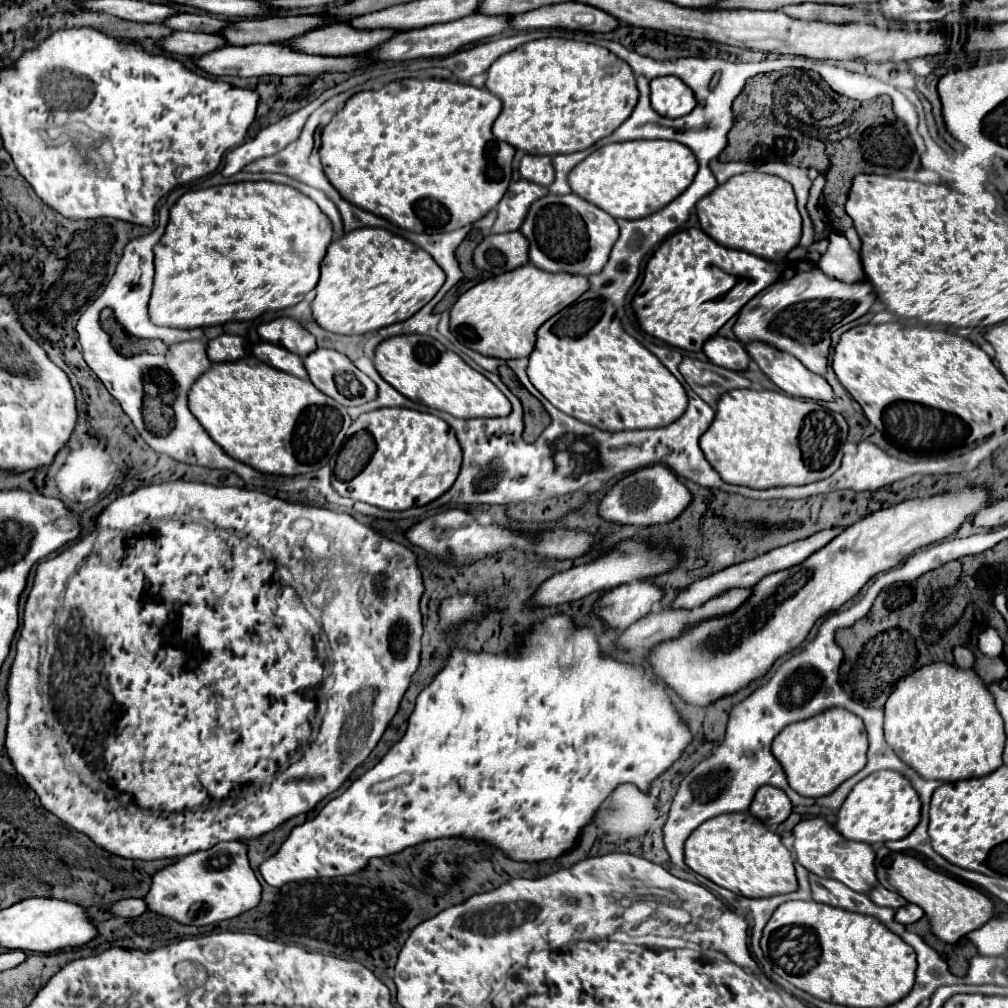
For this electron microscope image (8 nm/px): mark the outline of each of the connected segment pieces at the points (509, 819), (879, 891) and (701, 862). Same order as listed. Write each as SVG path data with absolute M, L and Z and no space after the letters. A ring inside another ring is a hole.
M564 612L533 625L524 635L520 652L521 654L517 657L509 657L509 655L453 651L445 669L441 669L435 675L435 679L431 681L431 685L427 685L419 693L415 709L409 717L407 733L403 735L403 739L399 743L395 743L391 747L391 751L371 771L367 771L363 777L359 777L355 783L351 783L351 787L343 795L331 799L313 819L295 827L291 831L291 835L285 839L285 843L279 847L279 851L261 863L259 873L263 875L263 879L273 887L281 887L281 885L293 883L293 881L351 875L351 873L357 873L359 869L363 869L371 857L387 857L387 855L403 851L405 847L413 847L421 841L439 839L439 837L453 837L453 835L461 835L461 837L469 837L469 839L485 839L485 841L493 843L497 849L505 851L507 857L521 859L521 861L555 859L575 845L579 831L589 823L589 819L595 815L595 811L601 807L601 803L609 797L609 793L619 783L633 783L639 789L649 789L651 781L657 779L663 771L667 771L681 757L683 749L689 745L691 733L685 727L685 723L679 719L675 709L669 705L669 701L663 693L663 683L657 681L645 665L631 667L631 665L617 663L617 661L609 659L607 655L603 655L599 651L599 645L595 641L593 631L591 629L575 629L571 618ZM401 773L411 773L411 783L393 787L385 793L375 793L377 783L395 779Z
M877 885L877 887L869 893L869 899L871 899L875 905L879 905L879 907L891 907L891 909L899 909L901 905L907 903L899 893L893 893L893 891L885 889L883 885Z
M749 813L717 815L705 821L703 825L699 825L685 843L685 865L691 867L695 873L707 877L709 881L743 897L773 897L773 895L783 895L797 889L793 857L789 849L781 843L781 837L777 833L769 831L761 821L757 821Z

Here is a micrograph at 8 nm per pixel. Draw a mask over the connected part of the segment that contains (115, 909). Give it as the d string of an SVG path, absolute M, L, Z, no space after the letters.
M125 899L125 901L117 901L117 905L109 907L109 911L117 917L139 917L147 909L149 907L145 905L145 899Z

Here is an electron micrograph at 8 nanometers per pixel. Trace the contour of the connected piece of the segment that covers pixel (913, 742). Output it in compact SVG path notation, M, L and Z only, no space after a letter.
M931 663L905 677L885 703L885 741L925 779L981 777L1001 765L1003 719L983 679L973 669Z

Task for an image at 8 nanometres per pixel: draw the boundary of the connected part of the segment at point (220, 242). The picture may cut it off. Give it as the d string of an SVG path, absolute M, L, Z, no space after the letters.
M248 181L246 183L229 183L219 187L207 187L197 191L187 191L177 199L177 203L169 209L169 223L165 235L155 245L155 283L149 301L149 317L155 325L165 327L179 327L179 329L193 329L193 327L209 327L209 325L223 325L229 321L251 321L257 319L265 311L279 311L285 307L293 307L303 301L301 295L309 293L319 281L319 265L325 257L325 251L333 237L333 225L325 213L303 193L289 185L279 185L271 181Z

